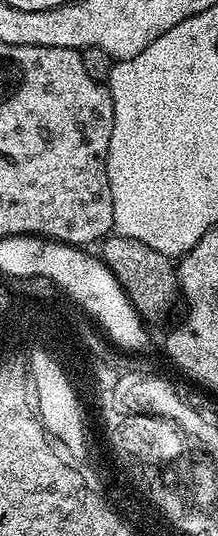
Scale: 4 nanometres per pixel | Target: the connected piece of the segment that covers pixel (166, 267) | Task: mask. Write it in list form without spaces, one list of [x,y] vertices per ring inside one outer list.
[[[116,233],[100,240],[100,247],[100,259],[118,279],[143,320],[157,319],[172,309],[179,284],[175,263],[170,256],[151,249],[151,245],[143,245],[143,241],[135,241],[135,237],[123,237]]]

